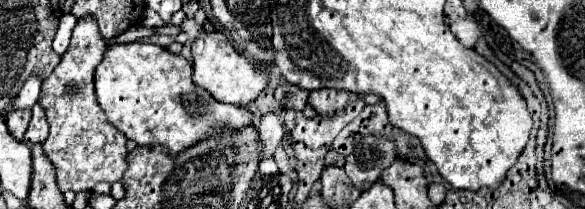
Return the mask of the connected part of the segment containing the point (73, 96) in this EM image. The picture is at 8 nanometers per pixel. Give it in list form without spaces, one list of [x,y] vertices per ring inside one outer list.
[[[84,16],[84,20],[76,22],[76,28],[72,32],[72,42],[70,42],[66,54],[62,56],[60,64],[42,82],[40,104],[46,110],[48,124],[50,124],[50,134],[42,146],[44,146],[44,154],[50,158],[50,162],[56,168],[56,180],[58,180],[58,186],[62,192],[92,190],[92,186],[98,182],[112,184],[112,182],[120,180],[126,170],[126,154],[128,154],[126,152],[126,136],[108,122],[108,118],[104,116],[100,104],[96,100],[96,94],[94,94],[94,70],[100,64],[100,60],[104,58],[106,48],[108,48],[108,42],[100,36],[94,16]]]

